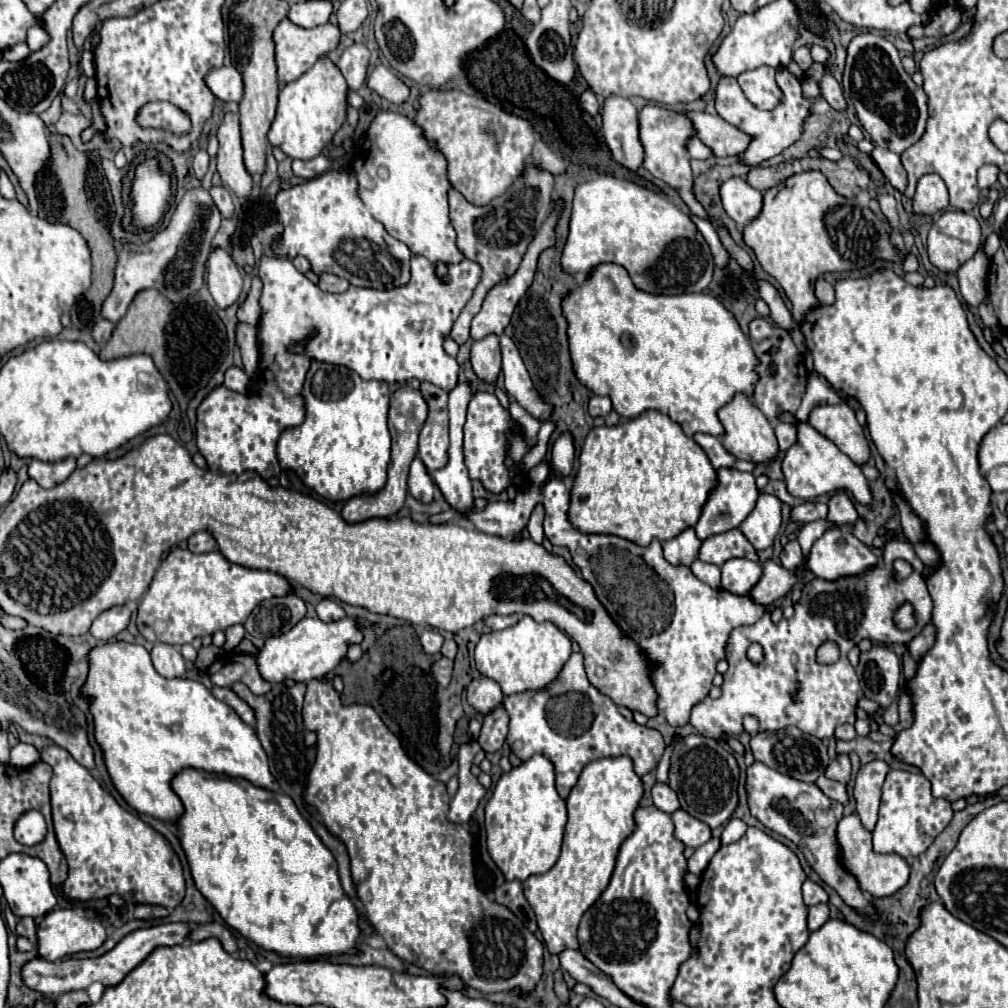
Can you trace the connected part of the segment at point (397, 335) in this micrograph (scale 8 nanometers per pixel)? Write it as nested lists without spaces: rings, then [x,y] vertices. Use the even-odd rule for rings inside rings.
[[[263,256],[259,260],[257,274],[263,282],[263,294],[259,298],[261,320],[257,326],[259,368],[255,376],[251,378],[249,390],[245,394],[233,392],[221,384],[221,386],[215,386],[197,408],[197,424],[195,424],[197,448],[207,460],[211,472],[241,474],[245,470],[253,470],[265,480],[269,480],[271,476],[279,476],[281,468],[279,468],[279,460],[275,454],[275,446],[285,428],[299,426],[305,420],[305,400],[301,396],[301,390],[303,390],[305,374],[313,360],[355,368],[355,372],[363,380],[381,380],[381,382],[387,382],[389,386],[405,384],[417,378],[419,382],[431,382],[447,392],[455,388],[459,364],[455,362],[455,358],[445,354],[443,340],[445,336],[449,336],[455,318],[459,316],[463,306],[469,302],[481,278],[481,268],[475,262],[469,262],[465,258],[457,266],[449,266],[449,282],[443,284],[435,274],[435,266],[427,258],[413,256],[411,258],[411,280],[407,286],[393,288],[393,290],[373,290],[373,288],[349,286],[341,294],[323,292],[305,274],[297,272],[293,262],[283,256],[279,258]],[[409,318],[423,320],[423,330],[419,334],[415,334],[407,326]],[[299,342],[305,342],[303,350],[289,352],[289,348]]]

